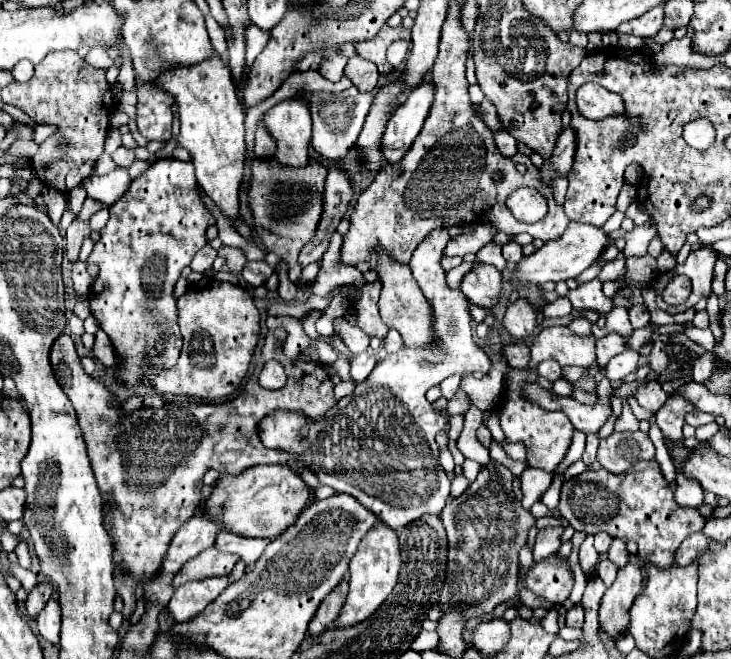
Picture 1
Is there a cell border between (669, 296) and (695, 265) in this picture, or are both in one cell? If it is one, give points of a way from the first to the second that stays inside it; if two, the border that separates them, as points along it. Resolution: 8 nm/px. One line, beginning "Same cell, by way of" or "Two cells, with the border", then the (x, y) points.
Two cells, with the border (678, 273), (681, 273), (683, 276), (686, 276), (691, 281), (691, 293), (689, 295)

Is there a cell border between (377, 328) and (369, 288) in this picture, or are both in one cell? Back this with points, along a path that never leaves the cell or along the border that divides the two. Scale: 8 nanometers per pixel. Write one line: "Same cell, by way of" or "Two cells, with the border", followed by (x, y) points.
Same cell, by way of (365, 301)

